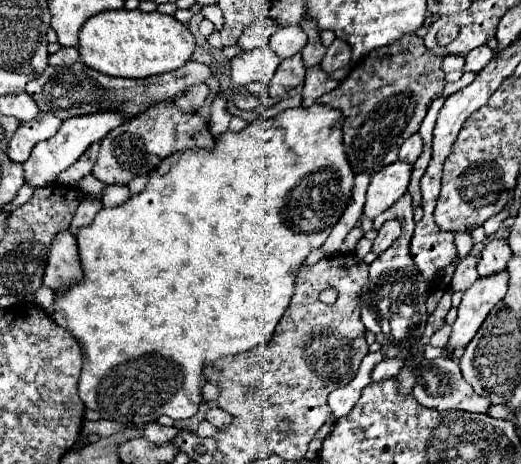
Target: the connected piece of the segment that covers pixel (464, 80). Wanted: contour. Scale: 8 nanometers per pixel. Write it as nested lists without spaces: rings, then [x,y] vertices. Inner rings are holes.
[[[467,72],[461,76],[461,80],[457,80],[457,82],[447,83],[443,89],[443,94],[445,96],[451,96],[453,92],[457,92],[457,90],[461,90],[461,88],[465,88],[467,84],[471,84],[473,82],[473,78],[467,78]]]

